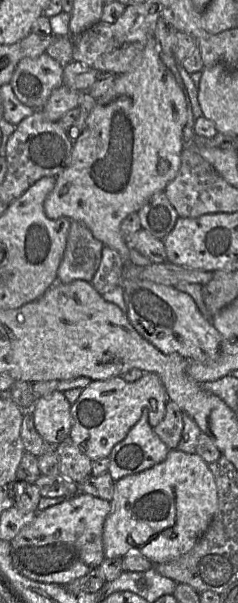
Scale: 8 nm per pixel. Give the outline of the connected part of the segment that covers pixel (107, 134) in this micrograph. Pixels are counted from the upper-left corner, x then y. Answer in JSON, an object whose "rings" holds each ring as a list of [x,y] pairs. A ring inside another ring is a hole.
{"rings":[[[155,38],[149,39],[142,51],[142,57],[140,58],[138,66],[131,72],[116,75],[113,86],[102,97],[97,99],[96,105],[86,119],[78,139],[73,143],[69,163],[56,177],[55,186],[44,201],[44,212],[49,219],[57,220],[65,217],[70,221],[84,224],[97,240],[101,241],[104,245],[115,249],[125,264],[131,264],[129,257],[130,245],[128,245],[122,238],[120,232],[122,221],[131,213],[137,212],[154,194],[164,191],[179,170],[181,153],[184,148],[183,129],[187,122],[188,99],[183,86],[176,81],[173,73],[162,61],[160,54],[161,51],[157,40]]]}

